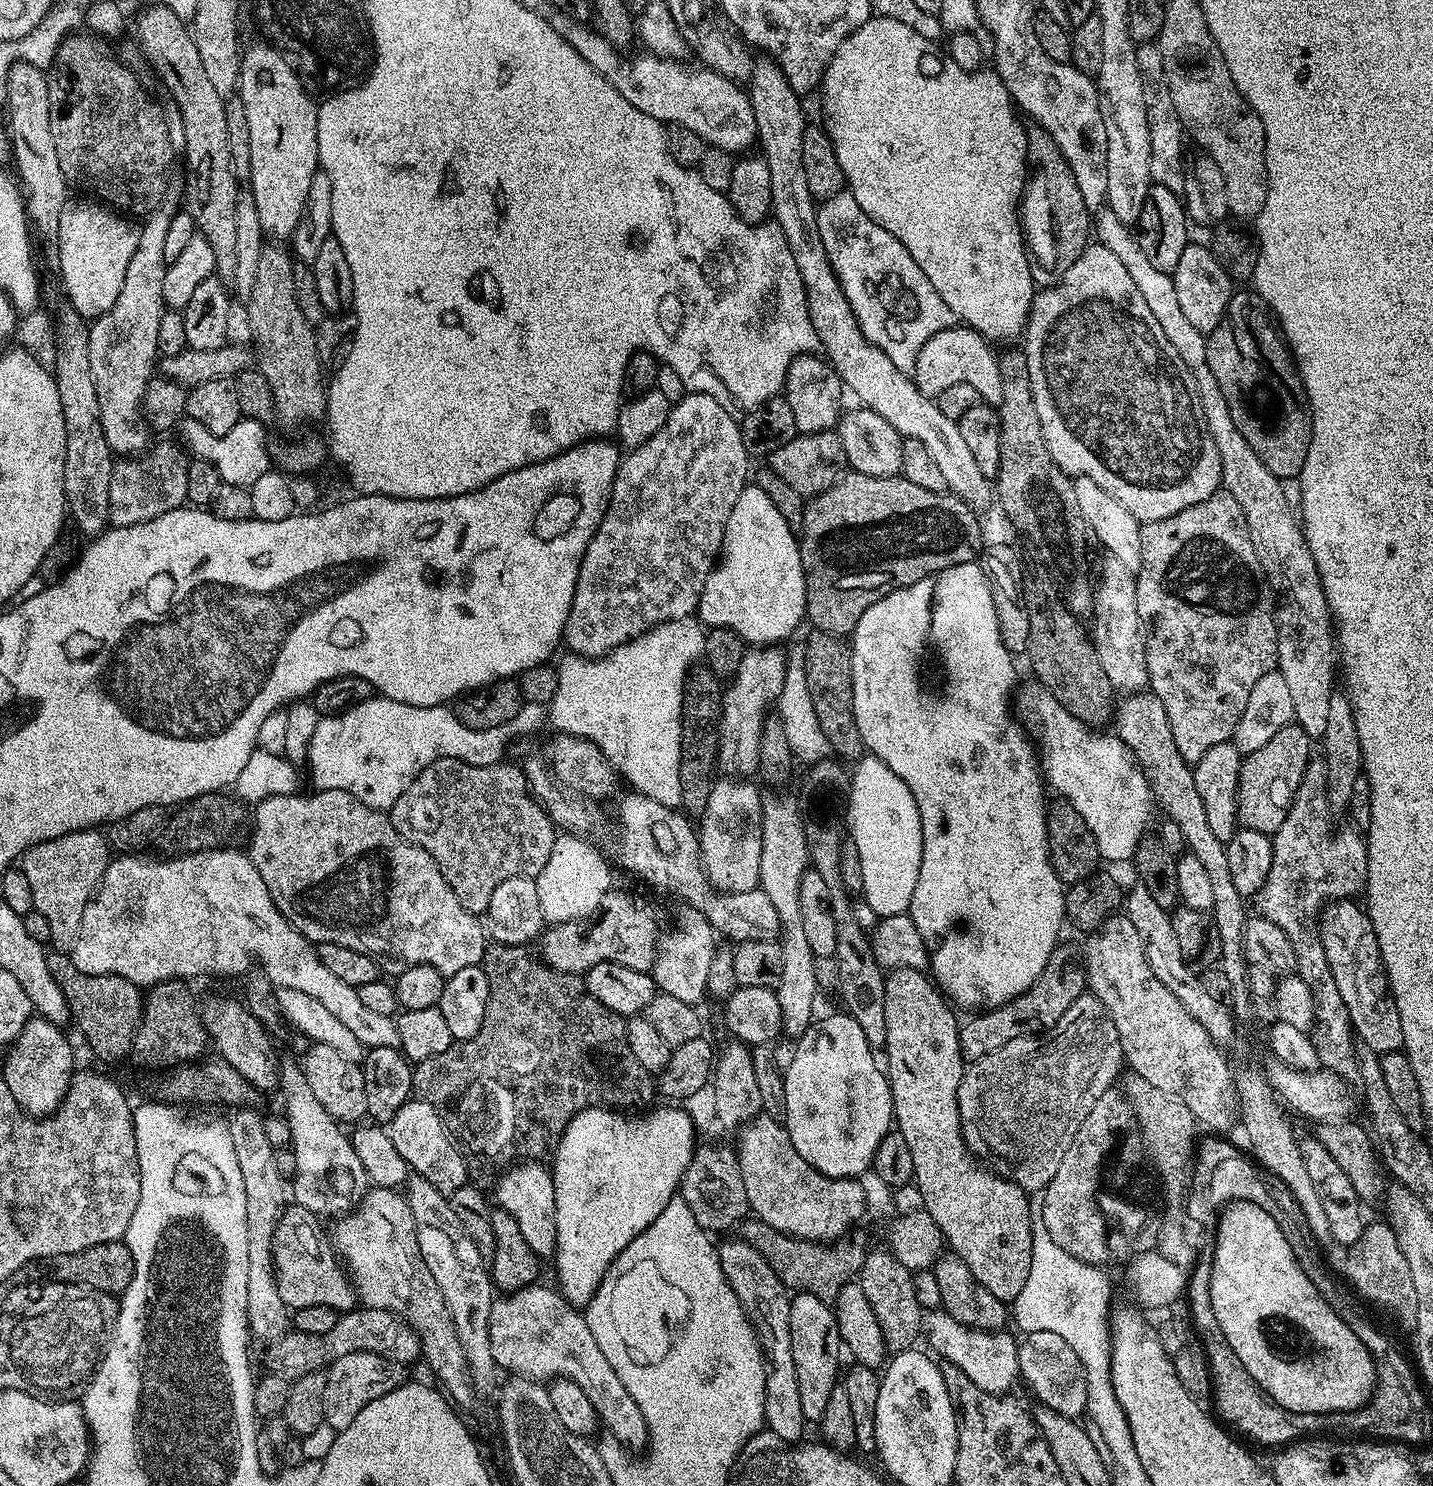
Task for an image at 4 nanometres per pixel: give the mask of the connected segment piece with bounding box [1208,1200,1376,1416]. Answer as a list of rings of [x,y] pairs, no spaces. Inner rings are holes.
[[[1248,1200],[1236,1204],[1220,1233],[1214,1237],[1216,1253],[1212,1256],[1208,1274],[1208,1307],[1218,1318],[1222,1334],[1226,1334],[1228,1348],[1238,1354],[1246,1374],[1264,1391],[1265,1396],[1291,1412],[1323,1416],[1326,1412],[1356,1412],[1363,1408],[1376,1391],[1376,1367],[1366,1346],[1342,1322],[1342,1318],[1332,1316],[1324,1308],[1324,1300],[1316,1296],[1316,1288],[1304,1280],[1304,1272],[1296,1268],[1292,1252],[1288,1252],[1289,1233],[1276,1232],[1276,1224],[1252,1208]]]

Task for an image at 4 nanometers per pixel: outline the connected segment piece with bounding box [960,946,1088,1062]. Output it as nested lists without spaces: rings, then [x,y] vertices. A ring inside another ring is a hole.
[[[1058,946],[1049,958],[1046,970],[1042,970],[1030,990],[1001,1008],[990,1008],[979,1014],[969,1015],[972,1017],[960,1024],[960,1052],[965,1061],[986,1058],[986,1054],[1002,1050],[1002,1046],[1006,1046],[1006,1042],[1014,1042],[1014,1038],[1039,1036],[1055,1029],[1063,1021],[1070,1006],[1074,1006],[1079,996],[1085,995],[1087,982],[1088,970],[1081,949]]]

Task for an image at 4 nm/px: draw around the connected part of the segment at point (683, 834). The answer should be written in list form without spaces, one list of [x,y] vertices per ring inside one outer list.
[[[640,792],[622,797],[616,808],[616,820],[620,823],[616,832],[616,856],[621,866],[638,879],[685,900],[688,908],[701,912],[721,937],[729,936],[732,942],[779,937],[778,910],[774,910],[774,902],[770,902],[759,886],[745,892],[719,893],[708,881],[699,851],[694,847],[697,829],[683,815],[688,817],[683,811],[668,807],[663,799],[655,800]]]

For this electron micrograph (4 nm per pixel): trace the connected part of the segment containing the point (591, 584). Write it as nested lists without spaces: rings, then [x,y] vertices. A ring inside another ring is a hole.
[[[688,392],[683,396],[672,406],[672,413],[666,418],[662,430],[658,430],[658,434],[654,434],[654,438],[650,438],[650,442],[631,449],[621,459],[614,478],[608,509],[590,542],[590,546],[586,546],[586,554],[582,558],[582,566],[578,570],[578,582],[574,586],[574,602],[570,606],[570,616],[566,618],[564,627],[563,643],[566,648],[568,644],[567,651],[569,653],[589,658],[605,656],[612,649],[638,638],[644,632],[649,632],[656,624],[665,624],[671,620],[687,620],[699,609],[702,586],[706,586],[706,578],[716,567],[720,547],[723,545],[723,536],[726,534],[727,519],[730,518],[734,504],[738,502],[738,496],[742,494],[749,483],[748,463],[750,463],[750,457],[742,442],[737,417],[733,413],[727,412],[718,402],[714,402],[714,398],[701,392]]]

